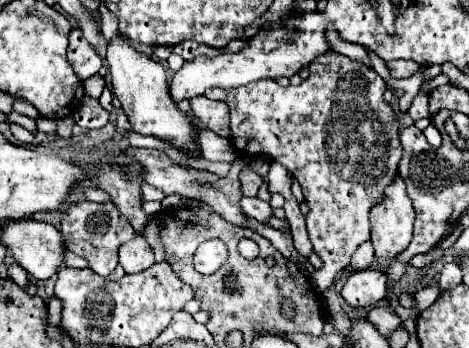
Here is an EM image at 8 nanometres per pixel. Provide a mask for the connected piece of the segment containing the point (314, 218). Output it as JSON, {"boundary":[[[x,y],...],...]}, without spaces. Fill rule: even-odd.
{"boundary":[[[327,51],[323,55],[319,55],[313,63],[309,63],[309,77],[301,83],[301,85],[289,85],[289,87],[281,87],[279,83],[275,83],[273,79],[265,79],[265,81],[255,81],[253,85],[245,85],[241,89],[209,89],[207,91],[207,97],[209,99],[219,99],[219,101],[225,101],[231,109],[231,143],[247,157],[269,157],[271,161],[277,161],[281,163],[301,185],[303,189],[303,195],[305,195],[305,203],[309,207],[309,213],[305,217],[307,221],[307,231],[309,231],[309,239],[313,243],[313,251],[323,259],[323,267],[321,269],[315,269],[311,273],[311,283],[313,287],[323,293],[325,289],[329,289],[337,277],[339,271],[343,271],[349,261],[351,261],[351,255],[353,251],[371,239],[371,227],[369,227],[369,209],[383,197],[383,189],[385,185],[389,185],[389,181],[393,179],[393,175],[397,173],[397,165],[399,165],[399,159],[401,159],[401,145],[399,145],[399,125],[397,125],[397,117],[395,117],[395,111],[389,103],[385,103],[383,99],[383,93],[387,89],[387,83],[375,73],[375,69],[363,65],[361,61],[355,61],[355,59],[349,59],[341,53],[335,53],[335,51]]]}

